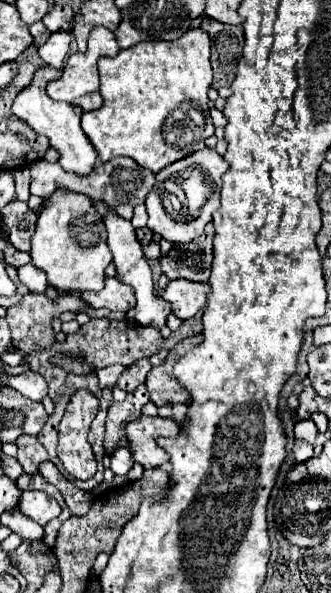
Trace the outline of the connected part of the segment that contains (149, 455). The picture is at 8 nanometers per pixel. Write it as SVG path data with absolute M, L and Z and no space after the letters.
M138 416L126 426L126 436L130 440L134 460L140 462L146 470L162 466L170 460L170 456L156 444L158 430L164 436L164 420L156 424L156 418L150 416Z

